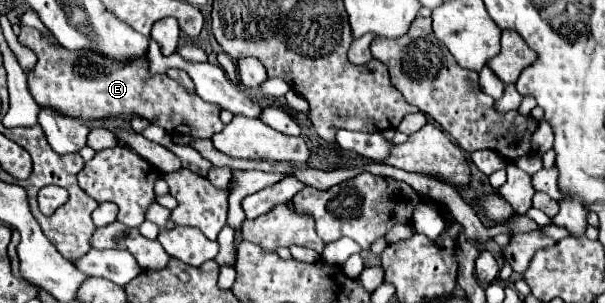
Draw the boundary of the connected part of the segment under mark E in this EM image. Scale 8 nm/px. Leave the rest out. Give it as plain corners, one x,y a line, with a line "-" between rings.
21,26
19,42
31,48
39,58
37,66
27,74
29,90
39,106
53,108
61,114
67,114
79,120
101,120
107,116
141,116
169,134
187,134
193,138
211,138
215,132
223,130
223,124
219,118
221,106
203,102
203,98
199,98
195,92
187,92
179,82
171,80
167,74
151,74
147,56
139,58
139,62
115,62
111,58
103,58
101,54
95,54
93,50
67,50
63,46
51,44
43,36
43,32
29,26

